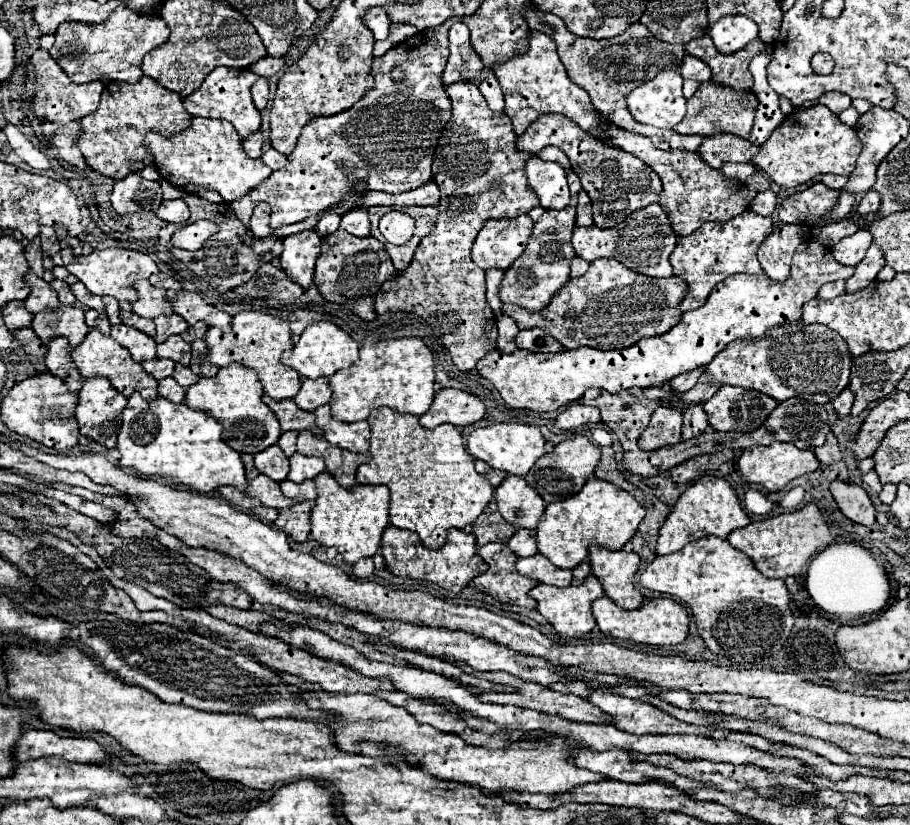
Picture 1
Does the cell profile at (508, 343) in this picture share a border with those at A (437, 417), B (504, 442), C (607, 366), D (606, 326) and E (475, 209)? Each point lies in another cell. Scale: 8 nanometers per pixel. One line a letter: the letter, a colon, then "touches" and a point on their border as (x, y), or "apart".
A: apart
B: apart
C: touches (505, 352)
D: touches (513, 319)
E: touches (496, 331)

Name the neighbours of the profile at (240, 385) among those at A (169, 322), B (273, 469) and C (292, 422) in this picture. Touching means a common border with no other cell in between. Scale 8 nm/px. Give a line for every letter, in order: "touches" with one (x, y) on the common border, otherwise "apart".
A: apart
B: touches (265, 448)
C: touches (273, 413)

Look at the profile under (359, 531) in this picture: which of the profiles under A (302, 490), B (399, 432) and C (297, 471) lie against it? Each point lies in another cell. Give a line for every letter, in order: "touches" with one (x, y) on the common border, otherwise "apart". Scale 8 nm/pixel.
A: touches (315, 489)
B: touches (390, 496)
C: touches (319, 474)

